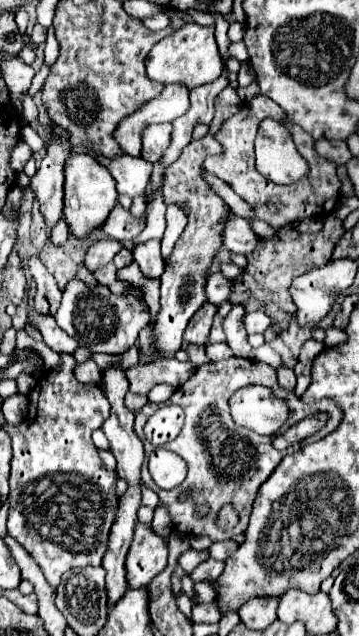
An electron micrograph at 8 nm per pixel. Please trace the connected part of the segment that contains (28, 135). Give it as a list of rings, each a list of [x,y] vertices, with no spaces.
[[[29,125],[22,128],[21,139],[28,143],[34,153],[40,151],[41,149],[46,149],[49,145],[49,141],[42,140],[39,134]]]

